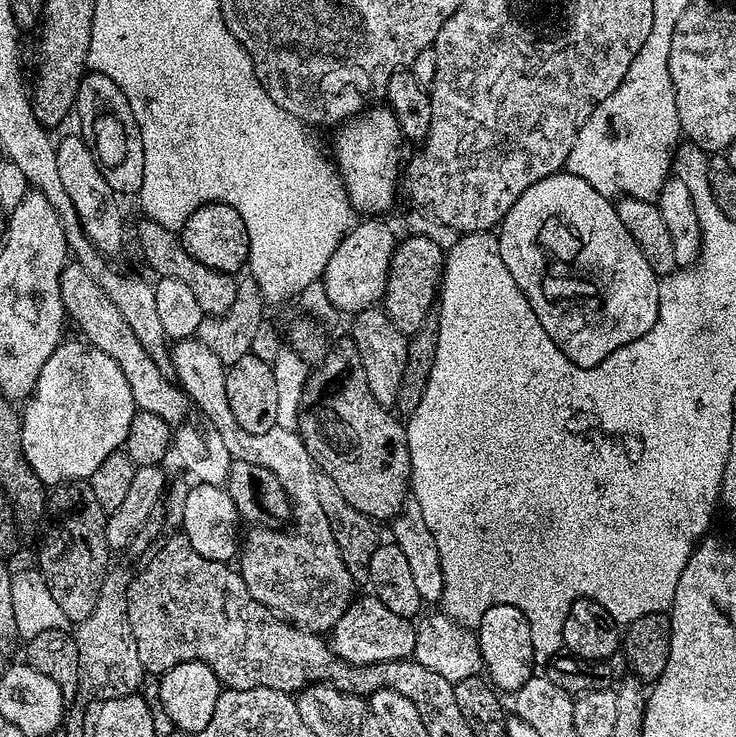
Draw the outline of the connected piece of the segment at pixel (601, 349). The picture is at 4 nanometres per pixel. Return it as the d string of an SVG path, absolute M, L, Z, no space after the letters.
M561 170L534 182L534 186L527 188L516 199L514 206L510 206L510 210L500 221L498 239L502 262L506 262L506 270L510 270L514 282L518 282L518 290L522 290L522 294L530 302L532 315L538 318L538 322L542 322L542 330L546 330L546 334L550 334L550 338L558 346L558 350L562 350L562 354L566 354L566 358L570 358L570 362L583 368L598 366L606 358L610 358L610 354L614 354L614 350L634 342L634 338L642 338L642 334L646 334L654 326L654 322L658 318L660 280L656 272L650 270L650 262L646 262L646 254L642 254L642 250L638 250L638 242L634 242L634 238L626 230L626 226L622 226L622 218L618 218L616 213L616 204L609 197L594 190L594 186L590 186L590 182L586 182L586 178L578 178L567 170Z

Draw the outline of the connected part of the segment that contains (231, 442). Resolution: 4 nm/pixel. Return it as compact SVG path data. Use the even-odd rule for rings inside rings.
M198 339L177 340L170 348L170 364L176 367L175 379L184 394L193 405L200 407L201 417L222 434L222 442L226 442L226 450L230 450L233 460L258 462L258 466L266 466L282 482L286 494L292 503L292 519L290 526L283 530L256 526L252 532L243 537L242 551L238 556L238 571L246 582L246 590L262 606L276 613L277 616L291 622L295 627L306 632L324 634L331 630L335 623L347 610L354 599L352 587L354 581L350 570L346 570L346 562L342 562L342 554L338 550L338 542L334 542L334 532L326 514L322 514L322 506L318 503L316 489L317 469L314 467L310 454L302 442L299 431L291 428L275 427L266 430L266 434L250 434L234 422L234 414L230 414L230 402L226 402L226 386L224 373L226 365L219 360L217 354L211 353Z

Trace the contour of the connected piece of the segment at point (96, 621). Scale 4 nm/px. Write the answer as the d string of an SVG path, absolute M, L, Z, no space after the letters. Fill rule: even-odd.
M113 565L107 570L99 588L94 610L75 627L75 645L78 649L80 671L78 696L81 701L105 701L119 696L130 696L145 683L146 673L138 658L138 648L129 620L128 592L132 577L133 573L128 572L124 566Z

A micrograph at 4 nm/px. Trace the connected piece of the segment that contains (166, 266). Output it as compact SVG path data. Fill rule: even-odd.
M147 218L141 221L136 228L136 236L140 239L140 252L144 255L145 262L156 271L155 275L178 278L178 282L190 286L194 298L198 298L199 305L206 316L221 316L226 313L234 303L239 281L231 273L212 270L190 258L190 254L186 254L182 246L179 235L173 229Z

